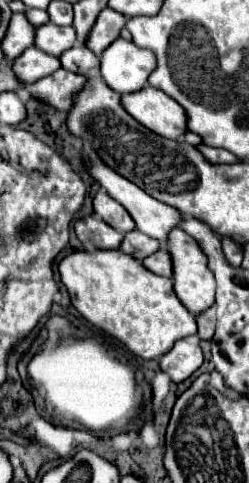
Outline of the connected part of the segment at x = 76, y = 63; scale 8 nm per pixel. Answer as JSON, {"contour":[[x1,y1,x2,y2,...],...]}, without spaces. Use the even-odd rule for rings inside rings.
{"contour":[[75,45,71,49,67,49,61,57,59,57,63,69,67,71,73,71,73,73,79,73,79,75,89,75,91,71,99,69,99,59,87,49,87,47,81,47,81,45]]}

